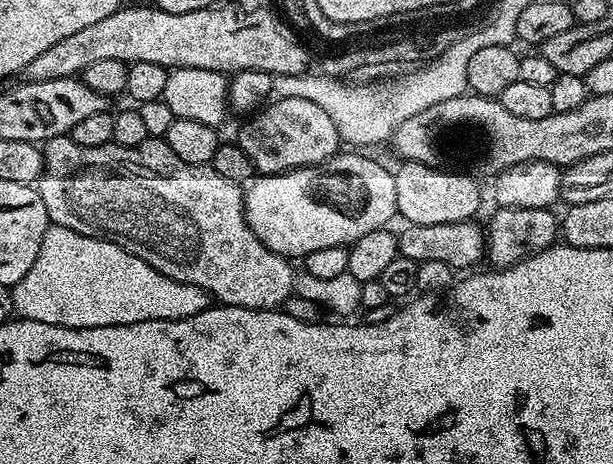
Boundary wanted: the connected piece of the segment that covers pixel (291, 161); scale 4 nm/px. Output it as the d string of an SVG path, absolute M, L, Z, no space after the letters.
M306 98L273 99L245 120L248 121L240 128L238 143L249 165L260 174L310 168L329 160L342 148L338 130L334 130L334 122L330 122L329 116L320 107L314 106L314 102L306 102Z

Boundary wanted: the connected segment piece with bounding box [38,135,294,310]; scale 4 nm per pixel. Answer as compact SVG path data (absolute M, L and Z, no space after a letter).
M71 135L55 136L43 141L42 153L44 155L44 168L40 173L38 181L38 191L42 202L46 202L46 214L49 221L58 226L66 226L66 230L74 230L83 236L96 236L100 240L113 240L115 244L122 245L123 248L142 258L154 270L174 278L178 282L186 282L198 286L207 292L213 301L230 308L259 308L261 310L276 310L283 305L284 301L294 292L294 268L291 268L289 257L277 256L256 237L254 230L244 217L244 198L241 189L233 181L222 178L206 164L187 164L170 150L170 146L162 138L149 138L138 146L118 146L117 144L107 144L106 146L78 146L78 142L72 140Z

